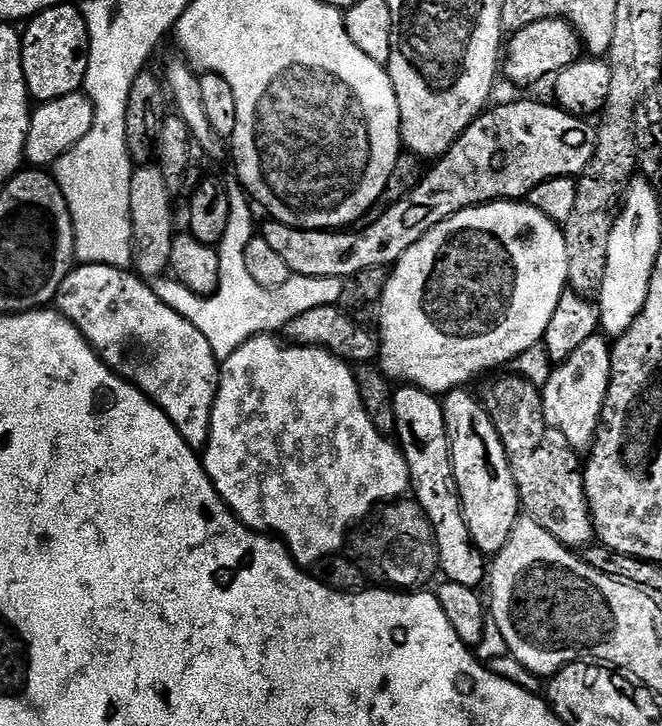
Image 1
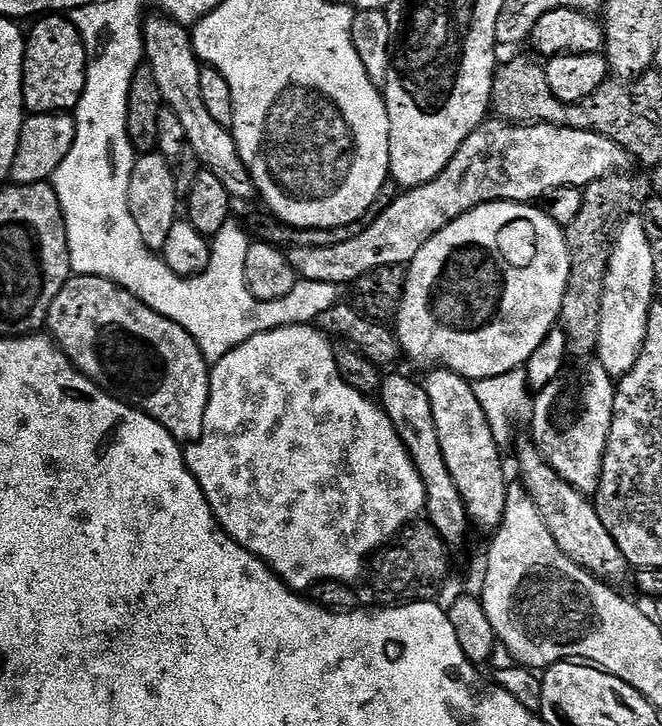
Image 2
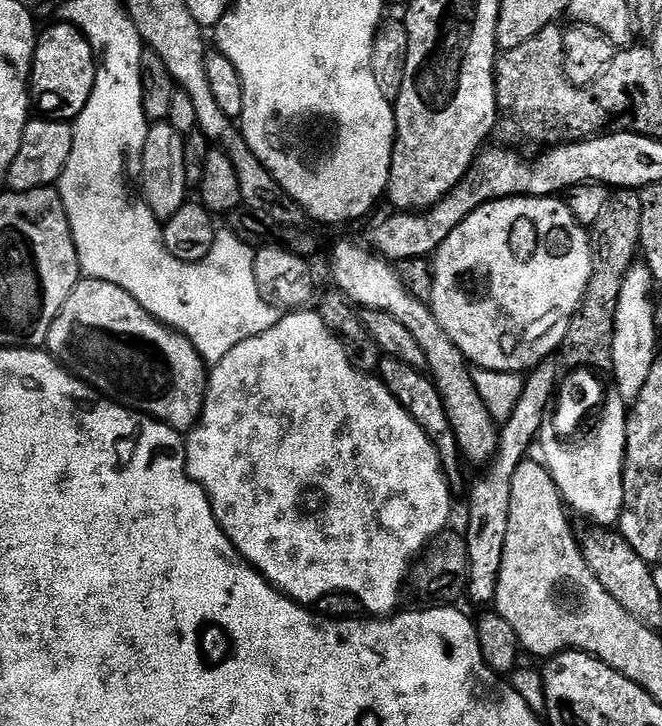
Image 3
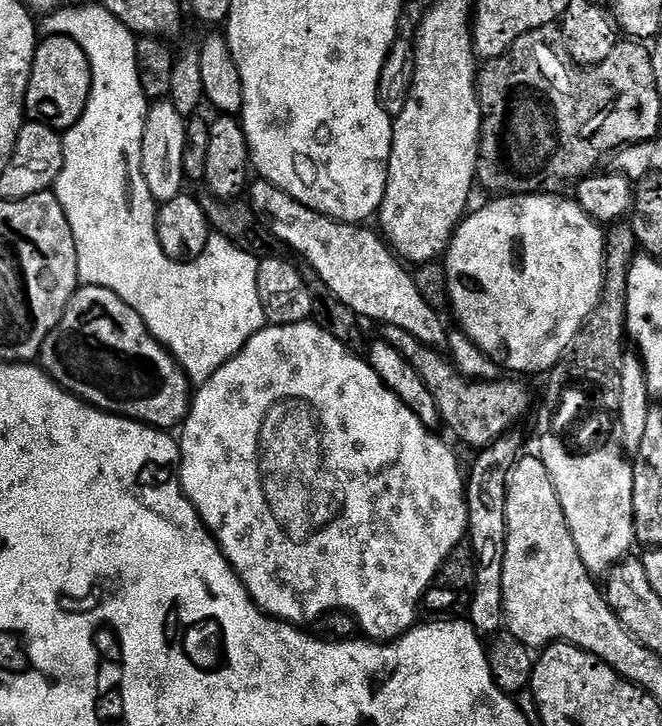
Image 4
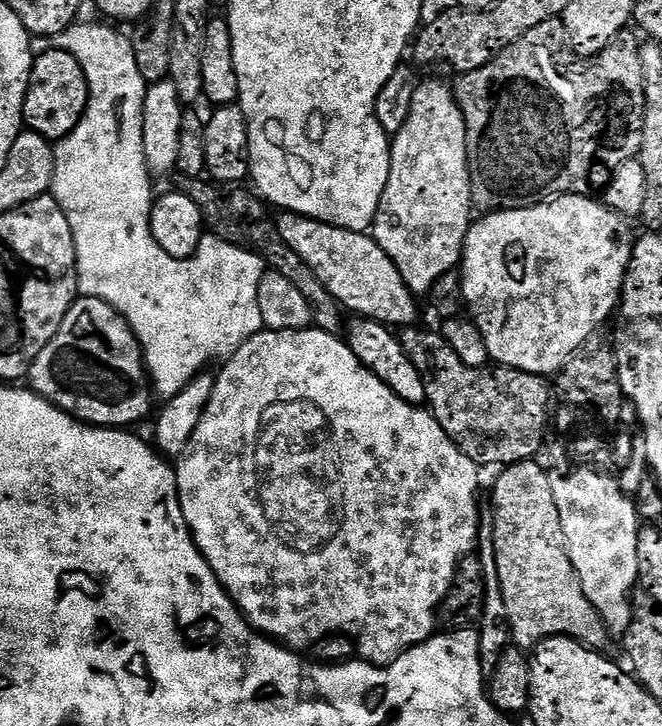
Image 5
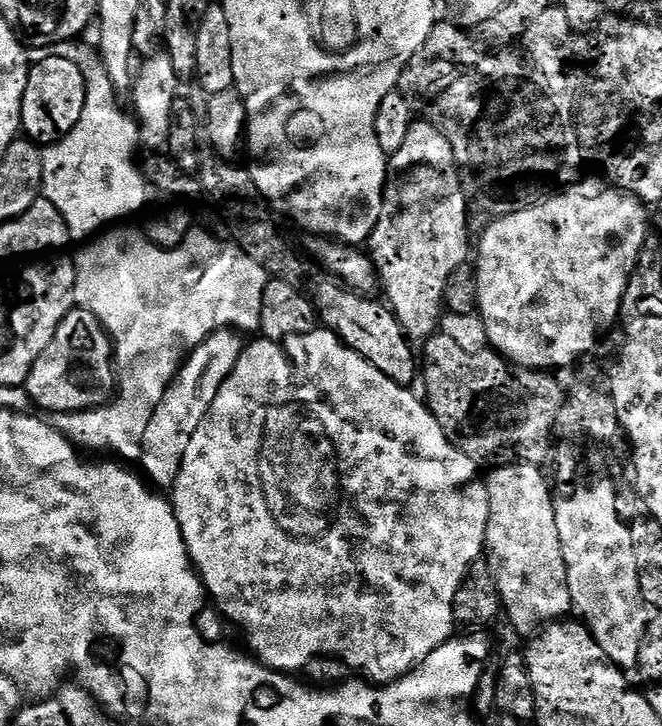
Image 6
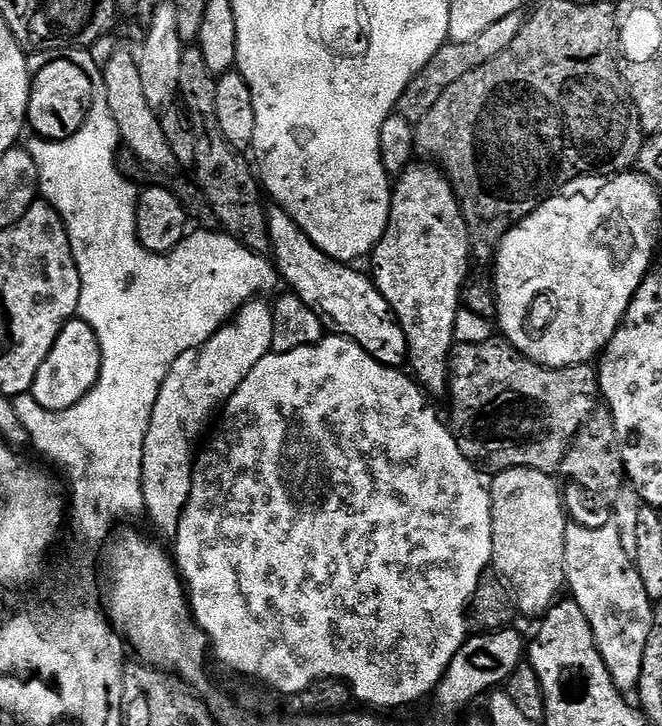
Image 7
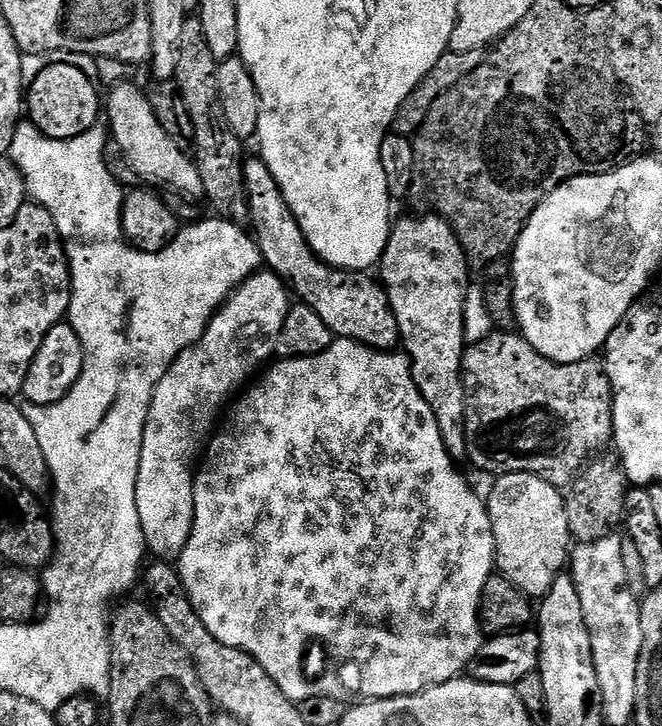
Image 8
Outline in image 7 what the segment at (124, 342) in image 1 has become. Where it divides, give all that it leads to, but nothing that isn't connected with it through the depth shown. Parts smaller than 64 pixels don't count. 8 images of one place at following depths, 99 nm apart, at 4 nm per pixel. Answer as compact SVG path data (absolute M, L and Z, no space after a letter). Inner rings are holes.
M73 318L65 324L64 329L58 334L50 354L46 354L46 362L38 366L38 374L32 383L31 399L40 408L48 412L61 412L70 406L74 406L88 393L100 380L100 343L94 334L92 327L84 320Z

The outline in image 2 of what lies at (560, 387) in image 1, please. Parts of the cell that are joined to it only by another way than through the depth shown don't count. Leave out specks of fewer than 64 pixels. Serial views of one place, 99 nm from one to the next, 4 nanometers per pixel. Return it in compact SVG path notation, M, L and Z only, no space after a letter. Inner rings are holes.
M592 362L592 365L584 372L584 409L580 412L580 417L569 426L565 432L559 432L552 425L552 411L556 408L556 399L559 398L559 387L549 386L539 389L537 398L534 400L534 408L536 404L536 413L532 416L532 424L536 427L536 432L540 436L548 436L548 448L546 447L546 459L552 468L555 469L560 476L564 476L570 483L585 494L592 494L599 489L600 472L604 469L604 455L608 450L608 439L612 430L612 419L616 417L616 385L617 381L610 373L603 368L599 362Z

